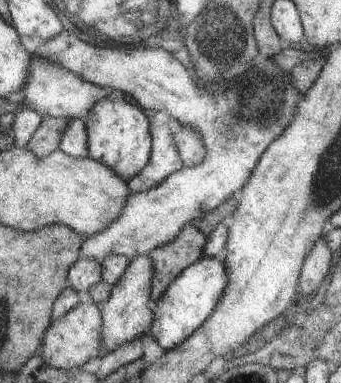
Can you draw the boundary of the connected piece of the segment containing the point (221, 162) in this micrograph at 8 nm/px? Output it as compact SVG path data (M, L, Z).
M61 30L58 34L55 34L52 38L46 39L42 44L38 44L34 52L31 53L33 56L38 56L38 58L44 58L44 60L48 60L50 64L58 64L58 68L62 68L62 70L66 70L66 72L70 72L74 74L74 76L78 76L80 80L84 80L86 82L101 86L101 87L110 87L114 94L129 94L134 98L140 108L148 108L149 110L155 110L158 112L159 110L163 110L170 118L174 118L180 125L186 126L186 128L192 128L198 136L200 136L200 140L202 144L205 146L205 155L204 158L199 162L196 166L191 167L182 167L180 170L177 170L176 173L170 174L166 179L162 180L160 184L156 184L156 186L152 188L148 188L148 190L136 193L130 193L130 196L126 198L126 204L122 204L122 212L106 226L100 232L96 232L96 234L85 236L82 239L81 245L79 246L79 258L90 258L90 260L96 260L96 262L100 263L106 256L112 256L112 254L118 254L118 256L126 256L128 260L132 260L135 256L146 255L150 250L162 246L162 244L166 244L166 242L170 242L181 230L182 227L188 225L191 220L200 218L202 215L205 215L207 212L210 212L213 208L216 208L221 202L224 202L226 198L229 196L236 196L240 188L244 186L246 179L250 176L250 172L254 168L256 162L260 156L262 156L262 152L266 150L266 147L274 140L274 138L278 138L282 132L284 132L284 128L290 124L290 120L292 120L292 116L294 116L294 112L296 112L296 104L298 104L298 100L302 98L302 94L300 92L296 92L294 90L294 84L290 84L290 72L288 74L280 74L280 70L276 68L276 64L272 64L272 57L268 57L267 55L260 55L259 53L253 58L250 63L240 64L238 66L234 66L233 70L228 72L228 75L222 76L222 78L218 78L218 80L214 80L214 82L210 82L214 85L214 88L208 87L205 85L203 88L198 88L195 82L193 82L190 78L190 72L184 66L172 56L172 53L165 51L160 48L160 46L156 46L156 48L152 48L152 46L132 46L132 44L128 46L118 45L116 46L106 46L106 48L100 48L101 46L90 46L83 40L78 40L74 34L71 32L67 32L65 30Z

